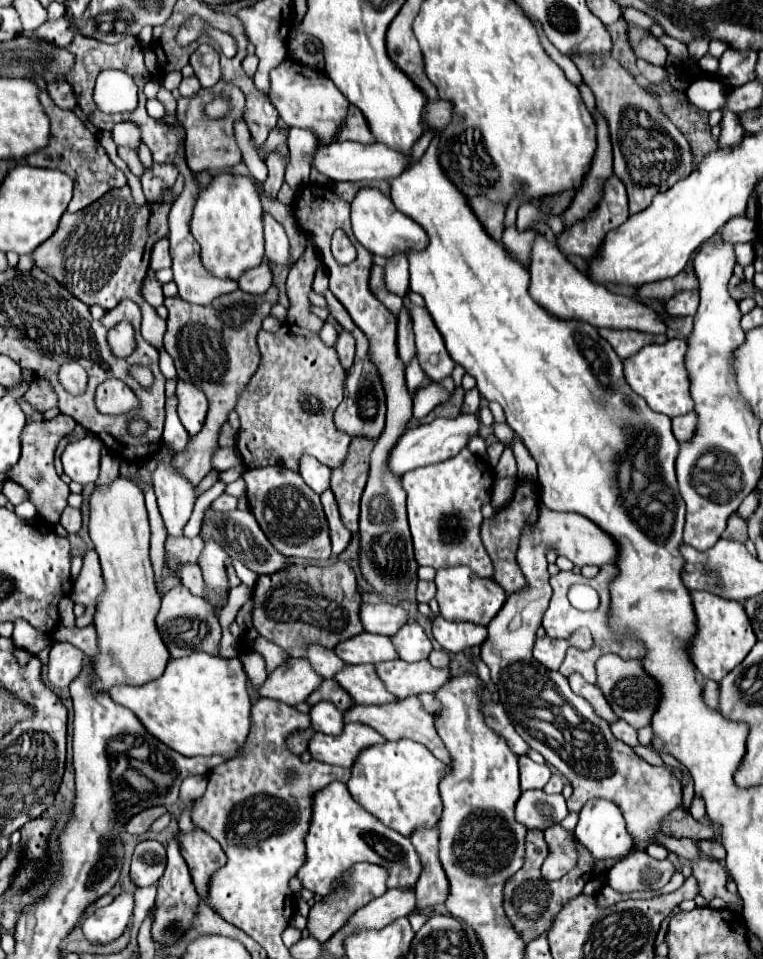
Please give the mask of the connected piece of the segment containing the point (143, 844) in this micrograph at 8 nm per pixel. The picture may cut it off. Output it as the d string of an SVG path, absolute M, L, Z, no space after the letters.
M140 841L132 855L130 877L138 887L154 885L166 869L166 849L158 841Z

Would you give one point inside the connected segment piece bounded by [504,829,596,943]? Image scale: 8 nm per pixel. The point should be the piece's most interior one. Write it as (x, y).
(531, 903)

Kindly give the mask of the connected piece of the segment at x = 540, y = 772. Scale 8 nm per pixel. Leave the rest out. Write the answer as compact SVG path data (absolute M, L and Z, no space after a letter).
M518 757L518 763L520 763L520 785L522 785L522 791L542 789L548 783L548 779L552 775L548 765L538 765L530 757Z

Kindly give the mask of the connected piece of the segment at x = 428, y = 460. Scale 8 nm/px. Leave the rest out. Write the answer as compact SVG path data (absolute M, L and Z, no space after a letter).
M458 415L456 419L434 419L428 425L420 425L416 429L408 429L402 435L402 439L396 443L396 447L392 449L388 467L396 475L404 475L406 471L416 469L416 467L424 467L424 465L446 461L448 457L454 457L456 453L460 453L460 449L464 449L468 445L468 441L474 435L478 435L478 429L480 429L478 415Z

